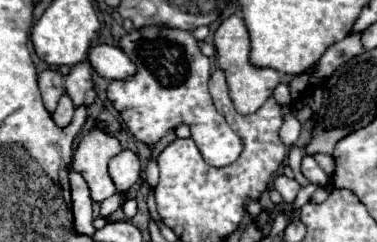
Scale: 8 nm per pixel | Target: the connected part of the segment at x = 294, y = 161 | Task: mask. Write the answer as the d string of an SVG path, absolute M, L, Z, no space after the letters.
M292 147L288 154L288 163L294 172L294 178L298 180L300 186L308 186L308 180L302 176L301 161L304 157L304 153L299 147Z

